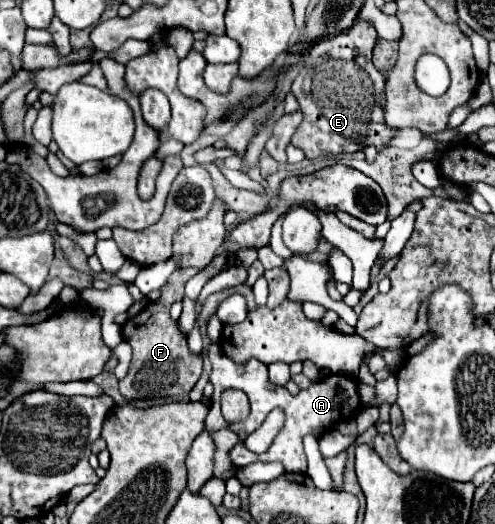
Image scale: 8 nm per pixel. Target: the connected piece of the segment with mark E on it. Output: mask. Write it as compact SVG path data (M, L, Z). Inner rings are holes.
M361 20L349 34L319 42L311 48L309 60L291 86L291 94L297 98L303 114L303 122L297 126L291 144L301 148L307 158L357 152L367 144L383 146L397 132L387 128L381 120L385 106L385 78L371 62L375 42L375 26ZM375 118L379 118L379 122L375 122Z

